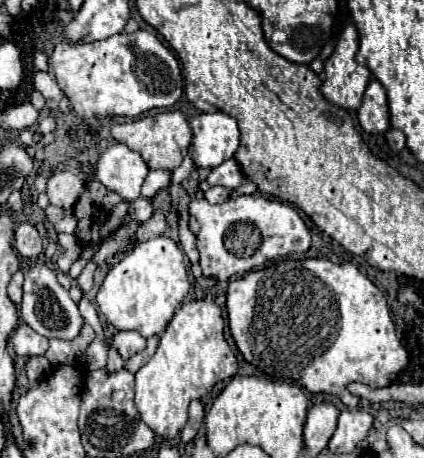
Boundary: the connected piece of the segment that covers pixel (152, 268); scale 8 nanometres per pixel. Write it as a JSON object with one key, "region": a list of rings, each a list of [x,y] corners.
{"region":[[[166,235],[134,245],[120,263],[116,263],[104,277],[98,289],[96,303],[108,325],[118,331],[138,331],[142,337],[162,335],[190,291],[190,281],[184,265],[184,253],[176,241]]]}

